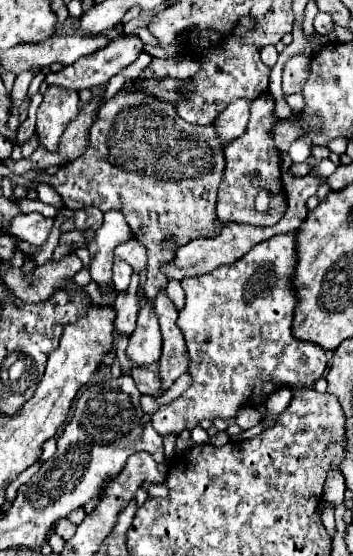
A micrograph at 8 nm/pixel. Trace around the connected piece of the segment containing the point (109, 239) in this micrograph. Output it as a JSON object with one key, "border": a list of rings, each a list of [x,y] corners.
{"border":[[[118,211],[104,213],[104,225],[96,231],[96,237],[88,243],[90,251],[90,273],[92,281],[98,283],[102,293],[112,293],[114,285],[110,285],[110,269],[114,261],[114,247],[128,241],[132,237],[130,227]]]}

